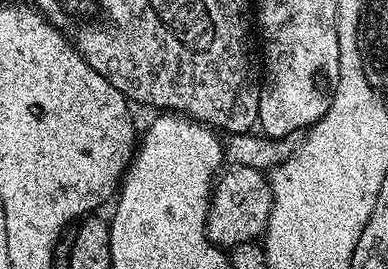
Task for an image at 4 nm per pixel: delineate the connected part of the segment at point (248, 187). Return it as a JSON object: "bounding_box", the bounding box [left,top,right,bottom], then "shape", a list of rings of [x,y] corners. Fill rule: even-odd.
{"bounding_box":[208,166,271,249],"shape":[[[229,166],[212,188],[212,204],[208,207],[208,240],[221,249],[257,242],[268,230],[271,208],[269,176],[258,168]]]}

